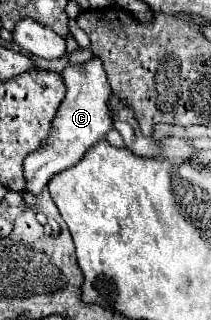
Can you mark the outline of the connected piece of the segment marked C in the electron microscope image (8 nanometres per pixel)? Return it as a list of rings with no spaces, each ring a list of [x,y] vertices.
[[[97,57],[83,65],[69,65],[63,71],[63,79],[67,85],[67,95],[55,113],[51,121],[49,135],[45,137],[43,145],[29,153],[23,163],[23,175],[25,175],[25,191],[31,195],[39,195],[47,183],[53,179],[53,175],[73,167],[89,147],[103,141],[105,135],[113,129],[113,109],[111,105],[111,87],[105,75],[105,69]]]

